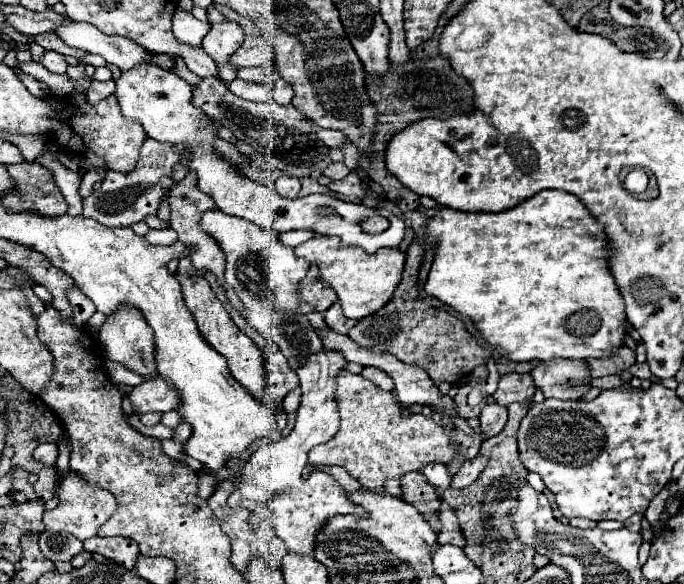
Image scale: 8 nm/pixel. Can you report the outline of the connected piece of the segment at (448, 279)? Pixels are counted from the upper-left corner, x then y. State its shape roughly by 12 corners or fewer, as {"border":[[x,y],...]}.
{"border":[[577,196],[441,206],[427,296],[513,362],[605,358],[623,298]]}

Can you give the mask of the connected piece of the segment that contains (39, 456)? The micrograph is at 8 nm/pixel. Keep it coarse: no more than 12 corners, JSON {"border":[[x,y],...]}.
{"border":[[39,444],[33,458],[43,466],[57,460],[57,444]]}

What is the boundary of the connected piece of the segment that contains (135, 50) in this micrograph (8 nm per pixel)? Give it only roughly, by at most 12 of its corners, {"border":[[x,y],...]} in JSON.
{"border":[[63,16],[53,34],[121,70],[147,62],[147,50]]}

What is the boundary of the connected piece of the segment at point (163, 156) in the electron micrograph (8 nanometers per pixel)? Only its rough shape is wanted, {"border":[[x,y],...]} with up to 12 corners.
{"border":[[147,138],[133,172],[107,172],[83,216],[131,226],[155,214],[179,154]]}

